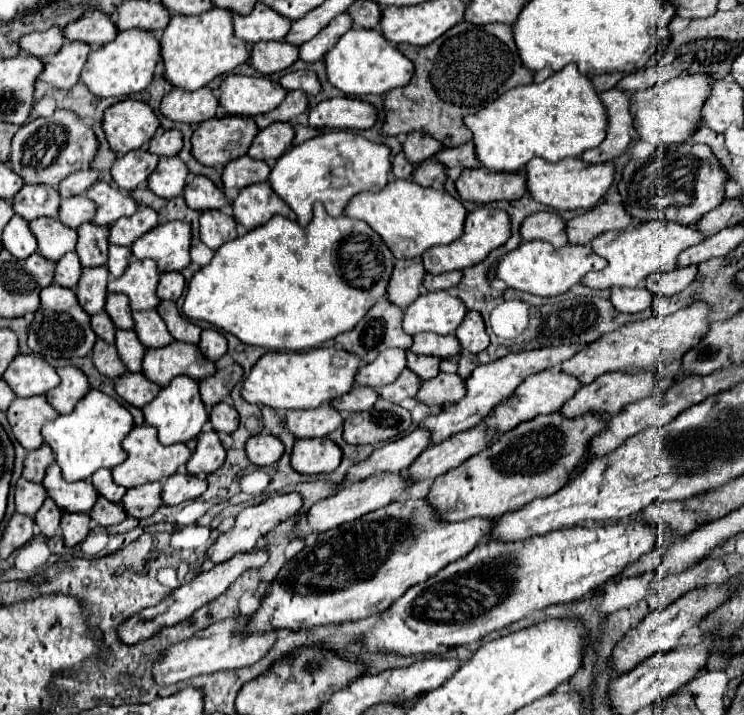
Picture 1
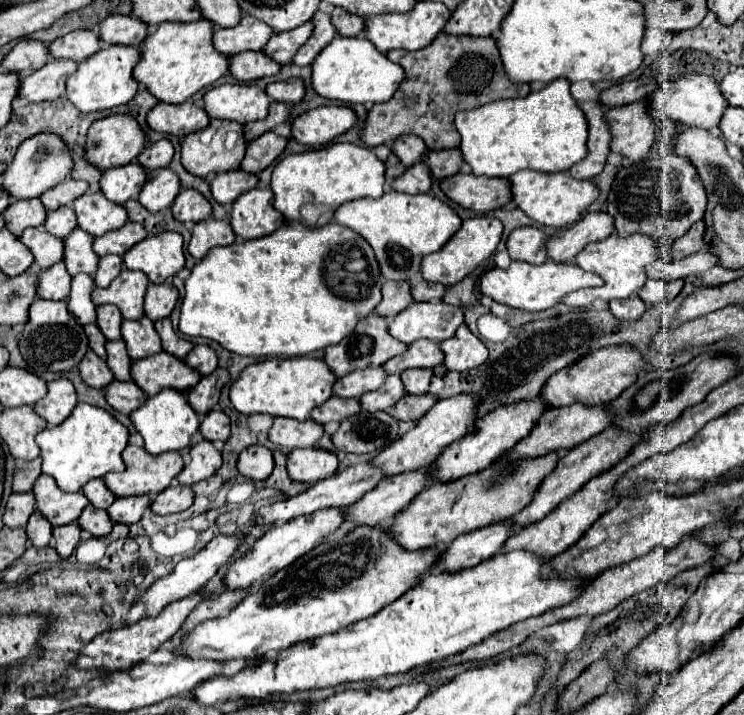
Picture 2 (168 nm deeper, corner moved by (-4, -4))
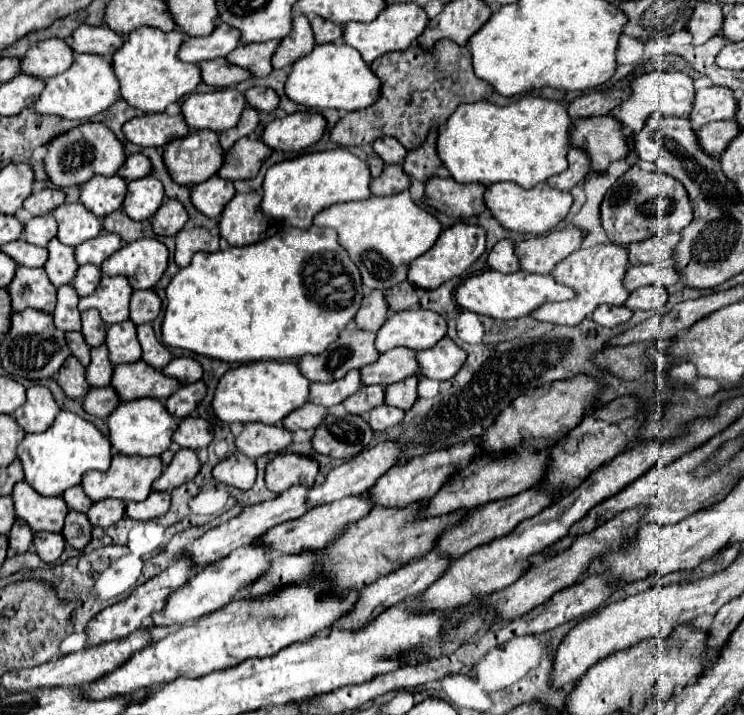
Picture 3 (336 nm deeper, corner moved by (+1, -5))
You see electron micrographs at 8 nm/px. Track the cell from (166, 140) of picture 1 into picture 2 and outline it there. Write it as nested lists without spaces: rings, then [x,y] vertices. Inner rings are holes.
[[[159,140],[151,146],[145,146],[143,152],[137,156],[137,162],[145,170],[157,170],[157,168],[167,168],[173,158],[173,146],[169,140]]]

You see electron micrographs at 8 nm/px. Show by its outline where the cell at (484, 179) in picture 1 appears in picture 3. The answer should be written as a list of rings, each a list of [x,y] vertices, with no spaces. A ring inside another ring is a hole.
[[[432,177],[426,181],[424,203],[454,217],[484,213],[486,187],[482,183],[456,183],[452,177]]]

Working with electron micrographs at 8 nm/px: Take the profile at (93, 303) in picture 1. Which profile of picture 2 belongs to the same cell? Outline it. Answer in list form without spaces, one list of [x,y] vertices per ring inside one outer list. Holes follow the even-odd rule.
[[[77,274],[71,280],[71,294],[67,300],[69,312],[77,318],[77,322],[81,322],[81,326],[85,324],[93,324],[95,322],[95,304],[91,302],[91,292],[93,292],[93,278],[89,274]]]

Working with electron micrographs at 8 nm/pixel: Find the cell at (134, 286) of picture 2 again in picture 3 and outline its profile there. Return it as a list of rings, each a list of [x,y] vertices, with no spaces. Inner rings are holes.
[[[124,275],[102,277],[96,293],[82,297],[78,309],[86,311],[90,307],[96,307],[106,325],[122,323],[128,319],[130,295],[132,295],[132,285]]]

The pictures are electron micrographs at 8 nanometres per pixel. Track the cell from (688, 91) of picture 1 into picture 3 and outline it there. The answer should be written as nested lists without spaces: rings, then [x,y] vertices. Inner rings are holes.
[[[612,115],[578,119],[570,137],[574,147],[590,153],[594,171],[602,173],[612,161],[628,157],[628,139],[624,125]]]

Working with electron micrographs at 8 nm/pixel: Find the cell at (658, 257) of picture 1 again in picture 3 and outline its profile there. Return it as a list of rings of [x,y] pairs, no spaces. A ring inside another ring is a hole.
[[[608,243],[608,245],[594,245],[588,249],[574,251],[572,255],[568,255],[564,261],[560,261],[556,265],[552,275],[560,283],[574,287],[576,297],[570,301],[560,301],[560,303],[544,303],[544,307],[538,307],[536,311],[532,311],[532,317],[540,319],[540,321],[554,323],[554,325],[576,325],[584,317],[590,317],[592,311],[602,303],[622,305],[624,299],[628,299],[628,295],[630,295],[622,283],[628,267],[630,267],[628,249],[624,245]]]

